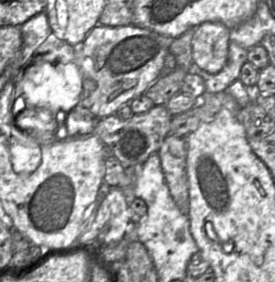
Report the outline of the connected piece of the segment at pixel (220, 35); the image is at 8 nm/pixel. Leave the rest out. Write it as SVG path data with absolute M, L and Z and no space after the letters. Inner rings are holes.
M220 22L198 25L191 42L193 64L209 74L219 73L228 58L230 33Z

